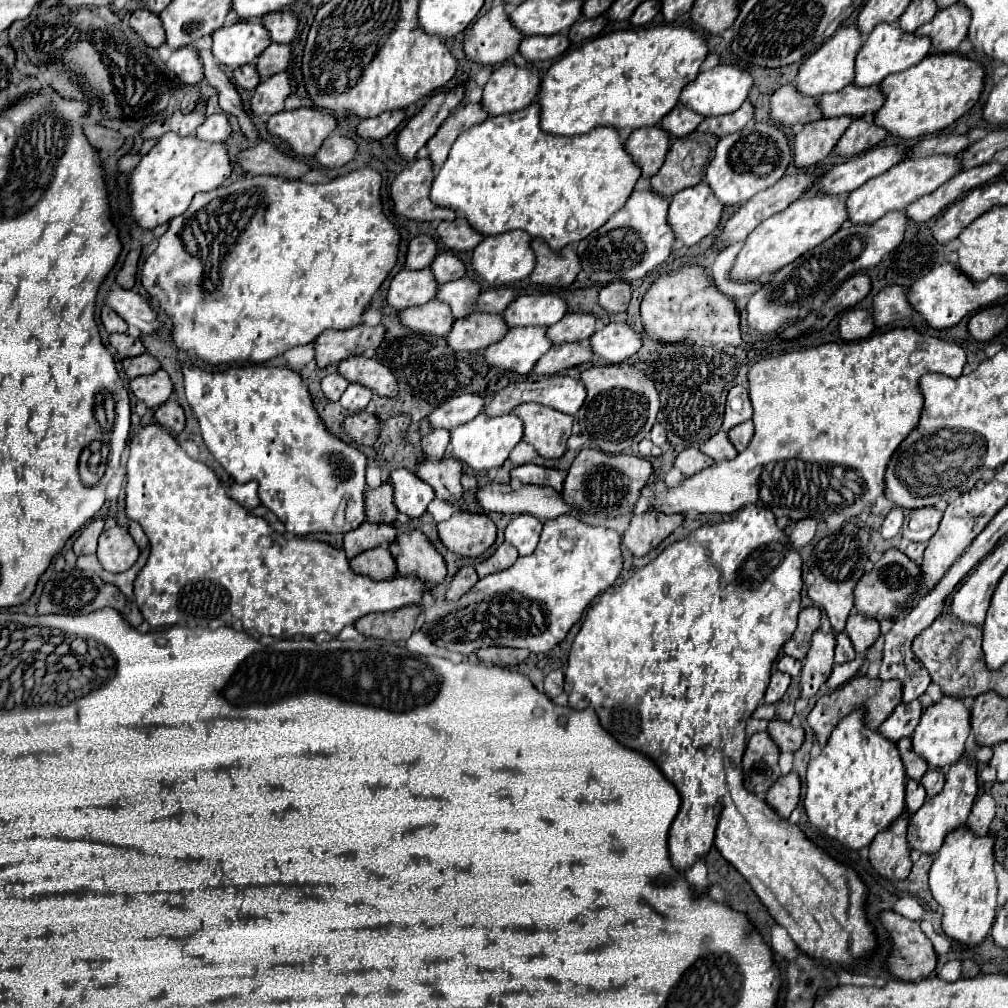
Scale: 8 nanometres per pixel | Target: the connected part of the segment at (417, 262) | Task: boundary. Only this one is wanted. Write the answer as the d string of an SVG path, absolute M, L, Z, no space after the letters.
M419 235L409 241L409 253L407 253L407 269L425 269L433 263L437 255L437 243L429 235Z

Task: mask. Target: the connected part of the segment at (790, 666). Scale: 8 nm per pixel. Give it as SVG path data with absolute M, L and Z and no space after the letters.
M785 655L785 657L781 657L781 659L777 661L777 669L783 671L783 673L789 673L791 677L797 677L797 675L801 673L801 661Z

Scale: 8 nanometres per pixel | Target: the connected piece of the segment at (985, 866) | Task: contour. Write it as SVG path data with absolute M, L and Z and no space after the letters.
M967 825L949 835L929 869L929 887L935 901L943 907L943 931L961 943L981 943L989 933L997 913L997 881L993 869L993 845L997 835L975 835Z

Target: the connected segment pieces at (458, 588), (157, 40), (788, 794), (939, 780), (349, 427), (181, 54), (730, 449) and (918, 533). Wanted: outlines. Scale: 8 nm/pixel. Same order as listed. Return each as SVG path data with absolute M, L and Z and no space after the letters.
M469 565L461 567L461 569L455 573L455 577L453 577L453 581L451 581L451 587L449 587L449 591L445 593L445 597L451 599L451 601L455 601L455 599L459 599L461 595L465 595L477 581L479 581L479 577L477 577L477 573L475 573L473 567L469 567Z
M149 9L133 11L129 25L133 31L137 31L143 37L143 41L147 45L151 45L151 47L165 45L165 29L161 25L161 19L153 11L149 11Z
M795 771L781 775L767 793L767 803L783 817L787 819L791 811L797 807L801 797L801 781Z
M929 769L929 771L921 777L921 785L925 787L925 791L927 791L929 797L935 797L935 795L943 789L943 783L945 783L945 773L943 773L943 769Z
M367 409L349 415L343 423L345 433L359 445L373 445L379 437L379 427L379 417L375 413L369 413Z
M185 45L181 49L175 49L167 61L167 67L185 83L193 85L203 79L201 59L197 57L197 49L193 49L193 45Z
M725 431L715 433L715 435L713 435L709 441L705 441L699 449L701 449L701 453L713 457L715 461L727 461L727 459L733 459L733 457L737 455L737 451L735 451L735 447L731 445L731 441L729 441L729 437L727 437Z
M921 507L921 509L913 509L907 517L905 517L905 523L903 523L903 539L907 541L929 541L937 527L939 527L939 521L941 521L943 513L937 509L937 507Z

